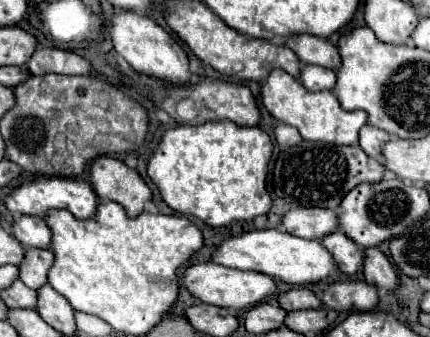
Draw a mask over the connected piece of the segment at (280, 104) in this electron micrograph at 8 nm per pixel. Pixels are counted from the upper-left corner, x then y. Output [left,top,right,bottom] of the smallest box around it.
[262,70,368,146]

